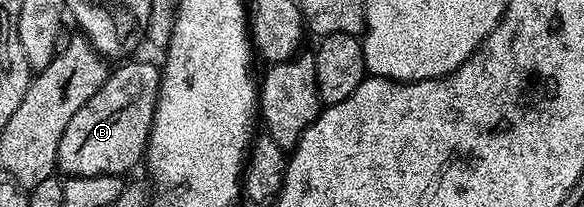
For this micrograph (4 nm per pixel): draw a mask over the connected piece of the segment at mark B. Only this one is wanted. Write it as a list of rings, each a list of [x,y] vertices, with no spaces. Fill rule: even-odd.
[[[138,58],[130,59],[128,62],[122,63],[122,68],[114,67],[110,71],[108,78],[103,82],[101,89],[96,92],[86,104],[79,106],[79,110],[75,110],[75,114],[71,117],[71,122],[67,122],[67,128],[63,130],[63,138],[59,138],[59,150],[57,151],[57,165],[58,169],[65,171],[66,177],[70,176],[119,176],[124,177],[125,172],[129,172],[138,163],[142,163],[145,148],[149,145],[149,131],[153,125],[153,115],[155,114],[155,106],[157,105],[157,91],[161,85],[161,70],[155,63],[148,64],[145,60],[137,60]]]

